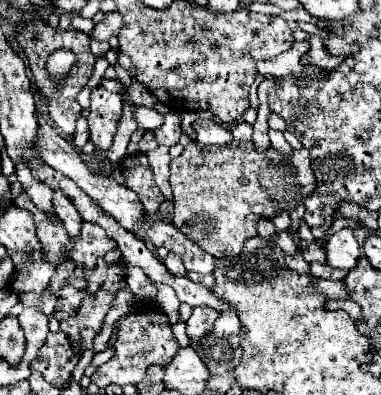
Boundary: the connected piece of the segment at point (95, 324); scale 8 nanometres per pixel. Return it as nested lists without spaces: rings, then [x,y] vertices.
[[[109,265],[109,275],[107,281],[103,285],[103,289],[99,293],[95,293],[91,299],[83,301],[83,307],[77,311],[77,315],[61,321],[61,331],[69,335],[69,339],[73,341],[73,347],[81,347],[81,339],[79,339],[79,331],[83,327],[91,327],[97,333],[103,327],[103,319],[111,307],[111,301],[115,299],[117,291],[123,287],[121,281],[121,267],[117,265]]]

